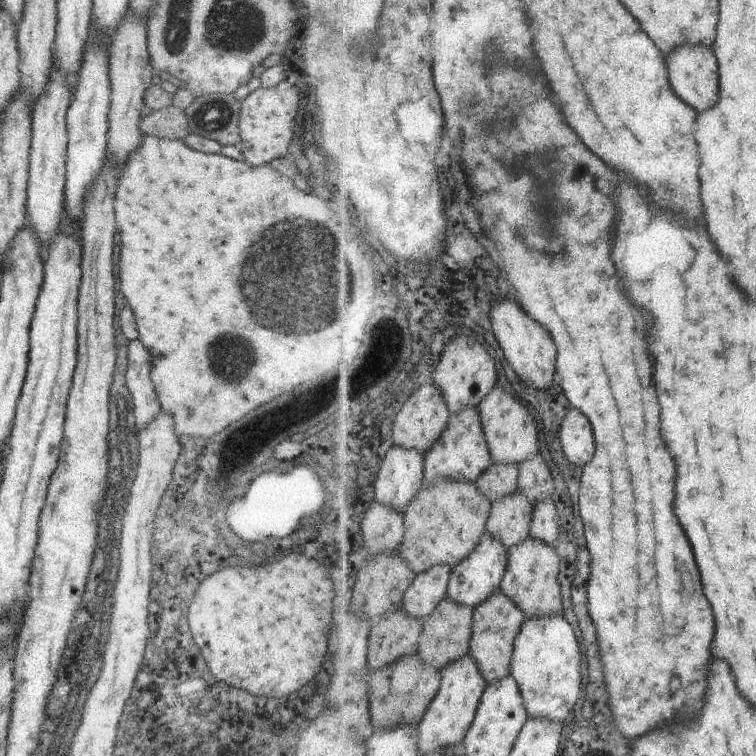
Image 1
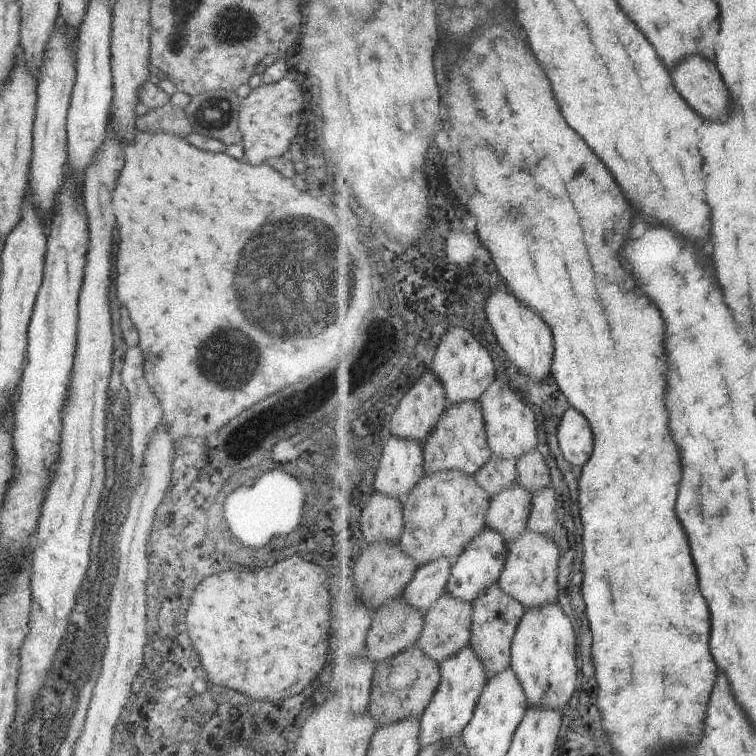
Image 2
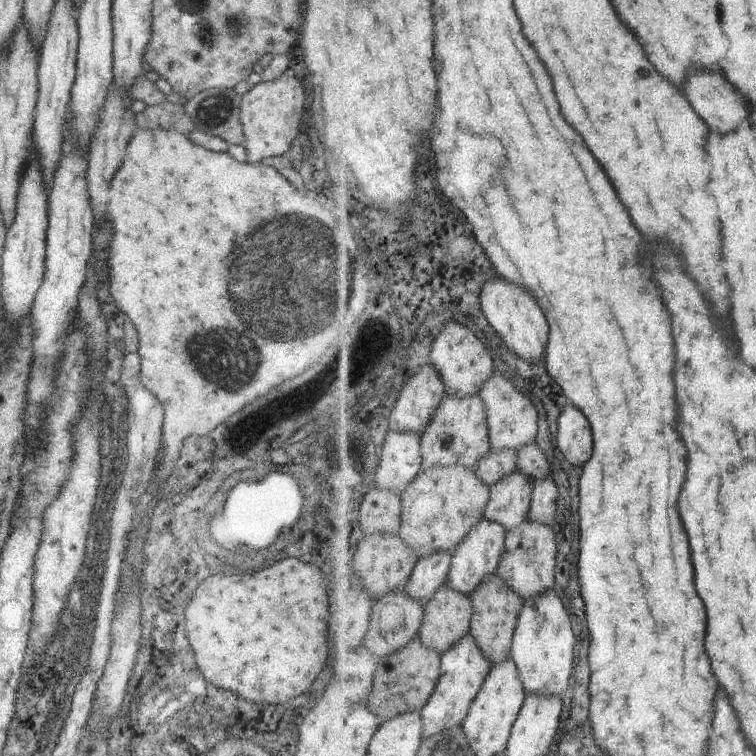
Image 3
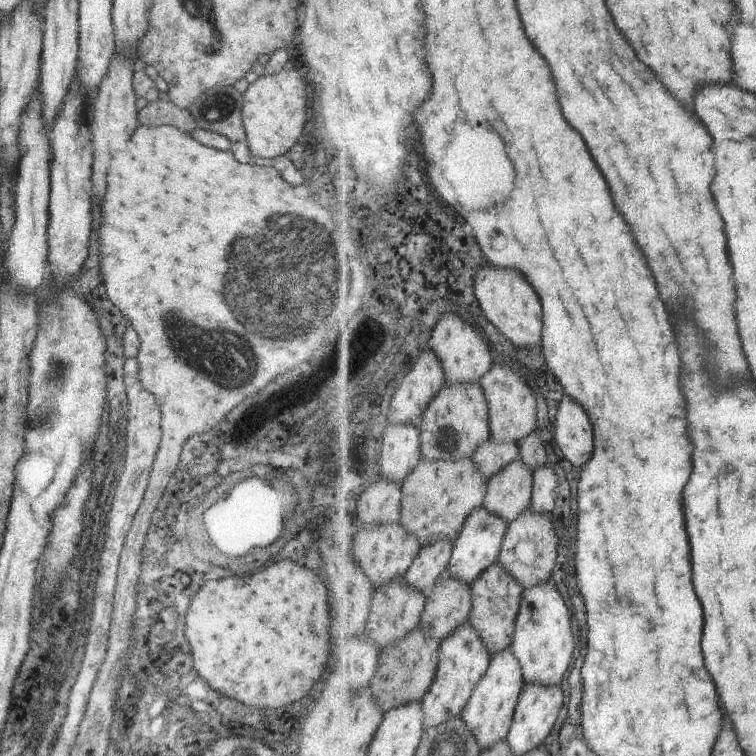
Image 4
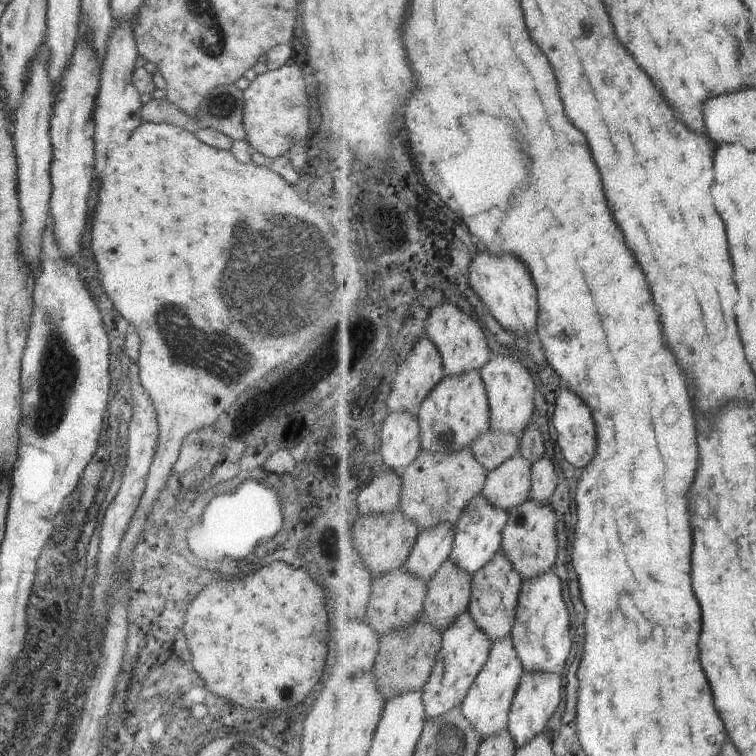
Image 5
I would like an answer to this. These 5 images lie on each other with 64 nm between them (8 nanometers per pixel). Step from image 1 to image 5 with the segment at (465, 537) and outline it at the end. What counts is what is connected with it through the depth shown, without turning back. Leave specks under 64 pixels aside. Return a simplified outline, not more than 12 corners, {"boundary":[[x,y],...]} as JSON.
{"boundary":[[472,446],[422,450],[401,472],[404,514],[421,531],[483,494],[489,470]]}

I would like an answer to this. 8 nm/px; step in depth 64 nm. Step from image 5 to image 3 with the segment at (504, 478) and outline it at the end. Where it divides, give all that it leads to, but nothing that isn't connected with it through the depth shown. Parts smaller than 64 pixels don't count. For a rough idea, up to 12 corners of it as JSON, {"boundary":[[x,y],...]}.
{"boundary":[[520,470],[492,487],[487,520],[529,519],[535,483]]}

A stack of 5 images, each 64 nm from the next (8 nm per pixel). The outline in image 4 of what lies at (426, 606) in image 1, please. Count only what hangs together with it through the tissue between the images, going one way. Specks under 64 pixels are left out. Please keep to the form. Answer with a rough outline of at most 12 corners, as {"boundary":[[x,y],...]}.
{"boundary":[[455,541],[423,546],[405,576],[430,593],[449,570]]}

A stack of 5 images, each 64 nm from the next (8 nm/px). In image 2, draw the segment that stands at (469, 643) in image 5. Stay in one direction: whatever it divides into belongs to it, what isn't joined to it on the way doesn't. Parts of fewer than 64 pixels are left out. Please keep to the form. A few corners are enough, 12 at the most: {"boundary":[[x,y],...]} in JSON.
{"boundary":[[470,644],[441,663],[423,748],[463,736],[490,678]]}

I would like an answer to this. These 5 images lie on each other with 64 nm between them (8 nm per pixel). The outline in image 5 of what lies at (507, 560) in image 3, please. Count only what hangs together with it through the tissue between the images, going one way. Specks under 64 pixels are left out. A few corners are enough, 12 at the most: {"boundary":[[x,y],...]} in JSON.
{"boundary":[[532,498],[510,514],[503,550],[525,580],[555,568],[552,504]]}

